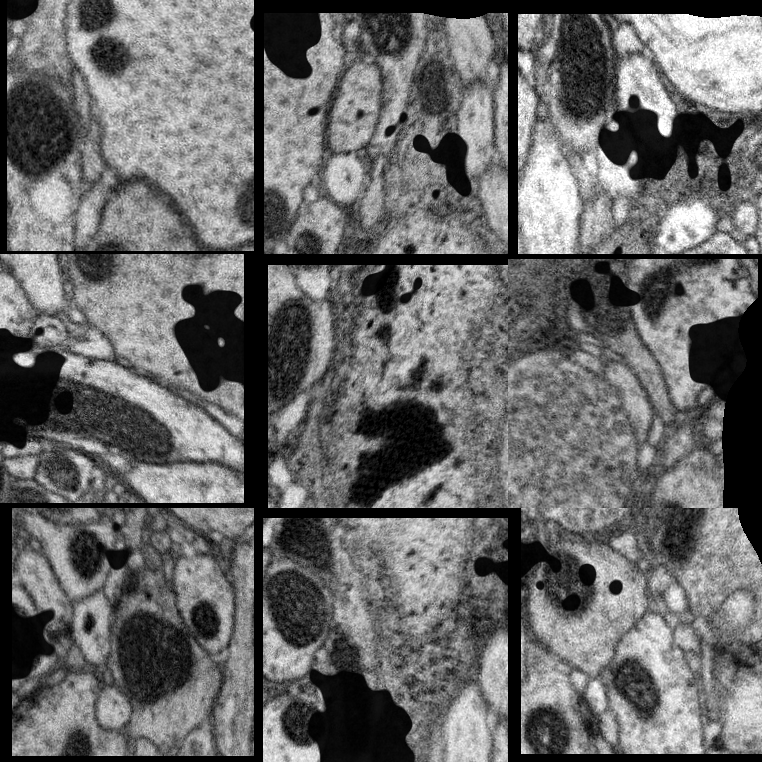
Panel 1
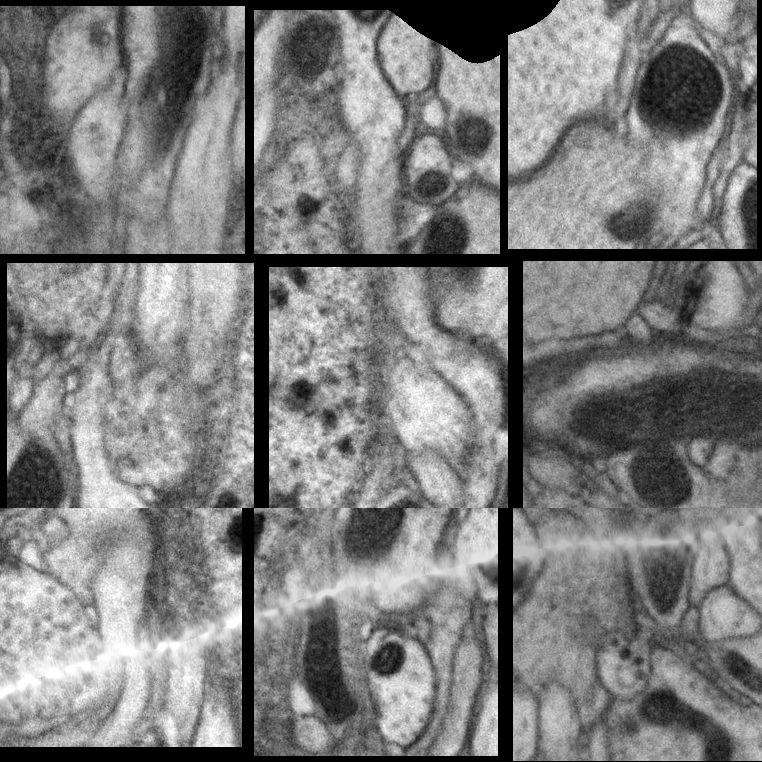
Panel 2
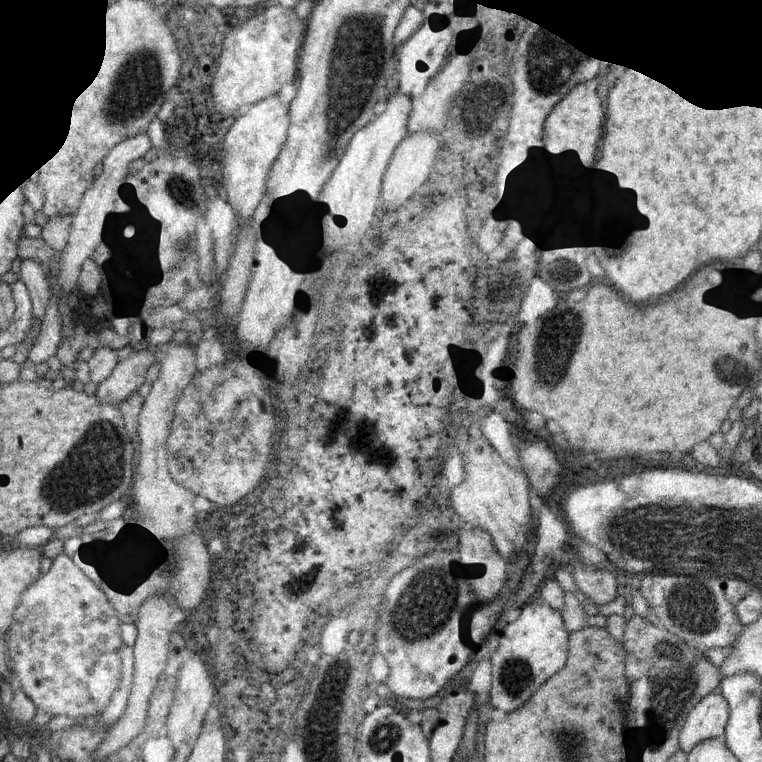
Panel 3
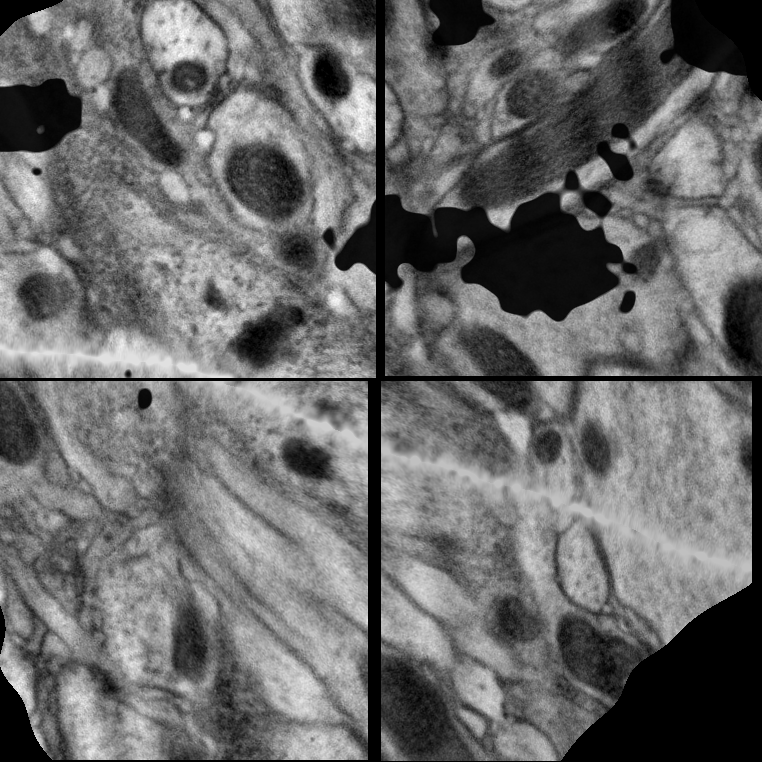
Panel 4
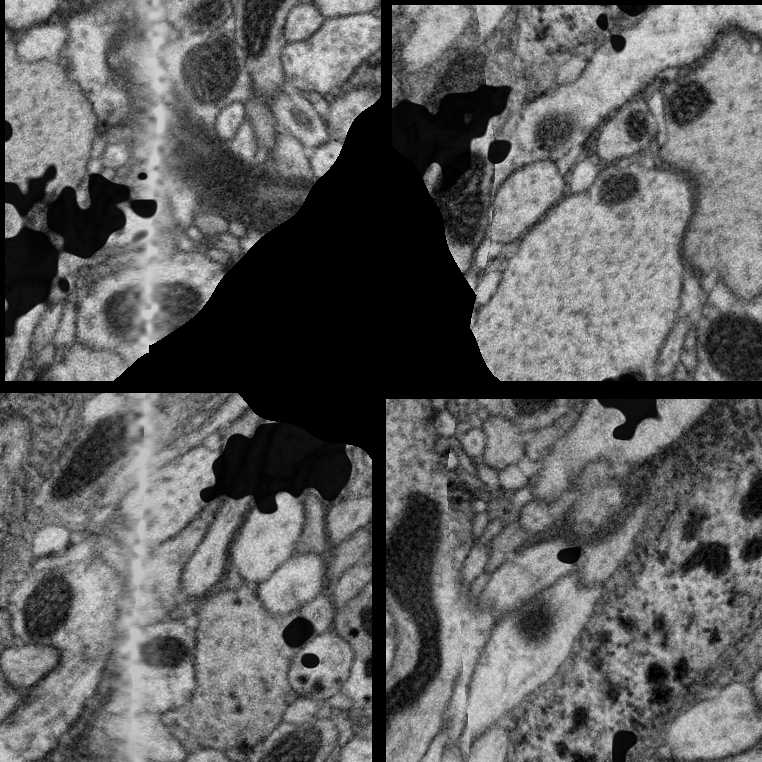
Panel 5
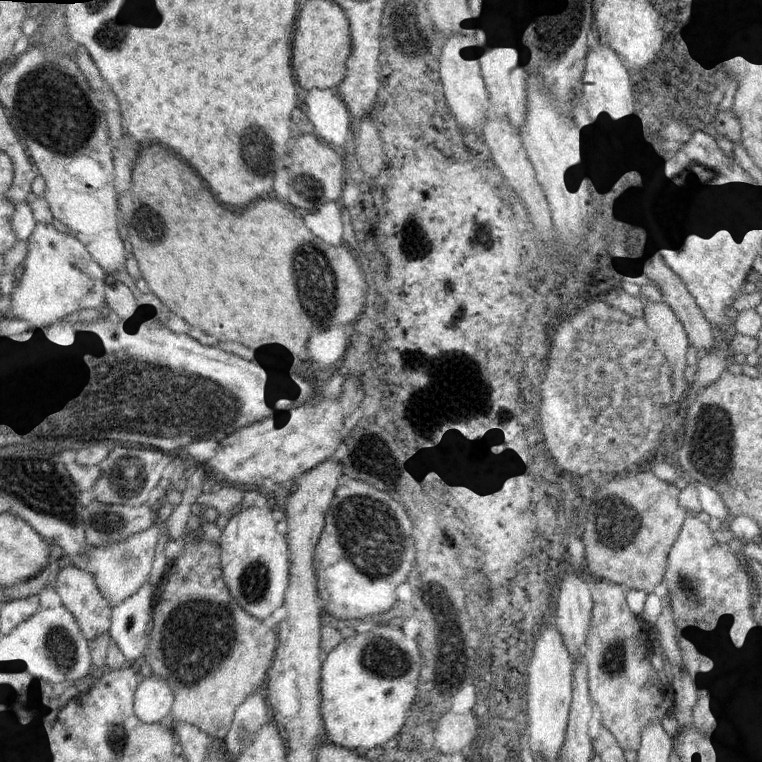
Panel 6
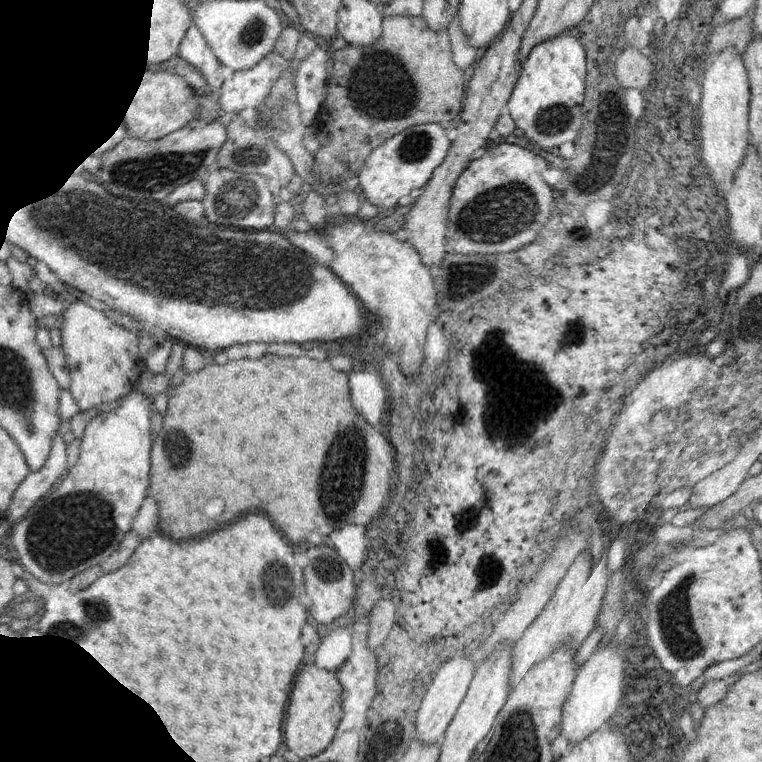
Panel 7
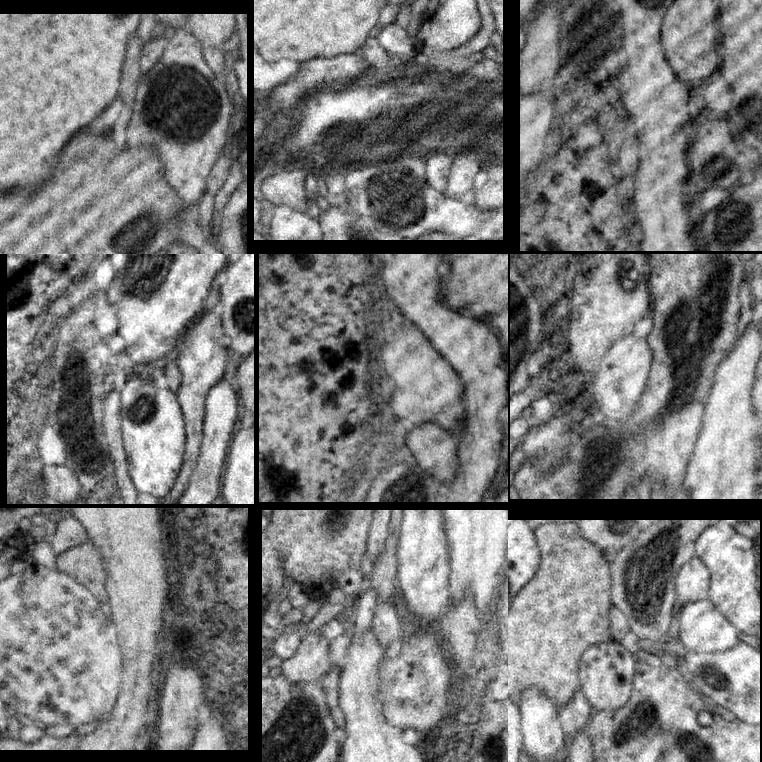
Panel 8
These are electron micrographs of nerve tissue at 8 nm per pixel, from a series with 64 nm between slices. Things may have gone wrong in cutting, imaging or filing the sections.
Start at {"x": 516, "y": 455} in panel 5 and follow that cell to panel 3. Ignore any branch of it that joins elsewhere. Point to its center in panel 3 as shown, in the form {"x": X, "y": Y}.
{"x": 128, "y": 377}

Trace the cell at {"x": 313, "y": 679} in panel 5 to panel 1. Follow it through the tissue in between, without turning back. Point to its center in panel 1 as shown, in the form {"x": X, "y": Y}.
{"x": 112, "y": 710}

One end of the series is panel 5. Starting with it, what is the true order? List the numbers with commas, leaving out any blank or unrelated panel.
5, 8, 2, 3, 4, 7, 6, 1

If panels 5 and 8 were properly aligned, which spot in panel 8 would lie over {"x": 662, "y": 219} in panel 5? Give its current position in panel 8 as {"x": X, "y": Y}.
{"x": 35, "y": 139}

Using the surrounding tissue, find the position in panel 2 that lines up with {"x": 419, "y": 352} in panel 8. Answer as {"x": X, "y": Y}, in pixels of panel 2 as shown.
{"x": 418, "y": 373}

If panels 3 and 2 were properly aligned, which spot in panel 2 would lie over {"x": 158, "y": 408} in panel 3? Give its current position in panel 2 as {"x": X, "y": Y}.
{"x": 85, "y": 414}

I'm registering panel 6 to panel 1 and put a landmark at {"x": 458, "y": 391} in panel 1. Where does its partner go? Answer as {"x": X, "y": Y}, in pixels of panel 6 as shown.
{"x": 498, "y": 343}

